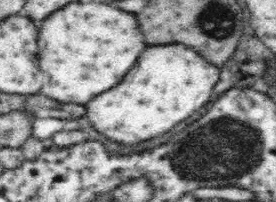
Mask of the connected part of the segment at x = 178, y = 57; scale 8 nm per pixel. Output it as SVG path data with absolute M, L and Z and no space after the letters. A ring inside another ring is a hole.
M146 48L122 84L110 88L110 92L104 92L86 104L86 118L90 126L106 140L120 146L134 146L166 134L170 128L192 116L208 102L216 80L218 70L188 48Z

